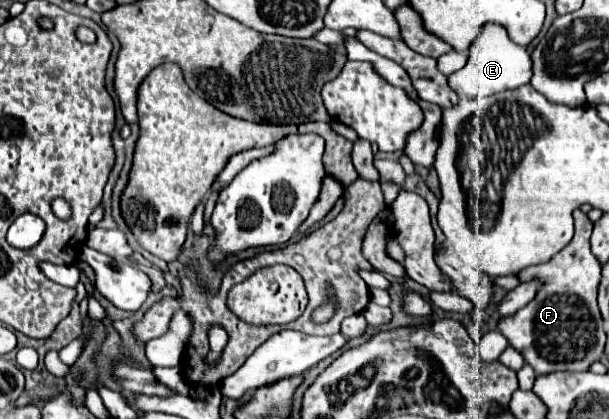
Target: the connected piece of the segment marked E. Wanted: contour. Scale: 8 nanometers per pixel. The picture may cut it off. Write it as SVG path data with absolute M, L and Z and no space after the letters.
M486 24L480 32L480 36L470 46L470 58L468 64L448 76L450 88L458 96L492 96L504 90L514 90L522 84L528 84L530 80L530 54L524 46L518 46L512 42L506 34L506 30L498 24Z

